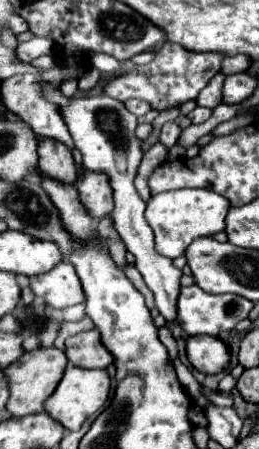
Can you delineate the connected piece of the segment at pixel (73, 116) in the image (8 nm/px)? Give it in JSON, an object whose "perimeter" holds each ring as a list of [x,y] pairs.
{"perimeter":[[[47,88],[47,98],[51,102],[57,102],[61,106],[61,114],[65,118],[65,124],[69,126],[69,132],[73,136],[75,146],[83,154],[83,164],[87,170],[105,172],[109,174],[111,186],[115,190],[115,210],[113,210],[113,222],[115,230],[119,232],[121,240],[127,244],[127,250],[135,256],[135,266],[145,278],[145,284],[155,296],[155,306],[161,312],[161,316],[167,322],[173,322],[177,318],[177,298],[179,298],[179,280],[183,272],[173,266],[173,260],[167,256],[161,256],[155,252],[155,238],[153,230],[145,220],[145,202],[137,196],[137,190],[133,186],[133,178],[137,174],[139,162],[141,162],[141,140],[135,136],[137,128],[137,116],[133,116],[123,102],[109,98],[109,96],[75,96],[65,98],[59,90]]]}

